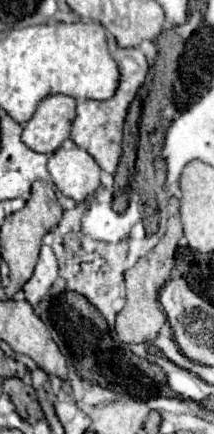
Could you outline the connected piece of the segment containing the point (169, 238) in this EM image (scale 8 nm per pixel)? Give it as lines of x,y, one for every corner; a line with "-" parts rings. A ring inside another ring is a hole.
170,199
168,203
168,229
162,241
142,257
134,267
129,267
124,273
126,295
124,309
116,317
116,333
124,343
146,343
158,337
160,327
166,323
166,315
158,301
158,291
170,279
170,271
174,267
174,251
178,247
178,239
182,237
182,223
178,215
178,199

